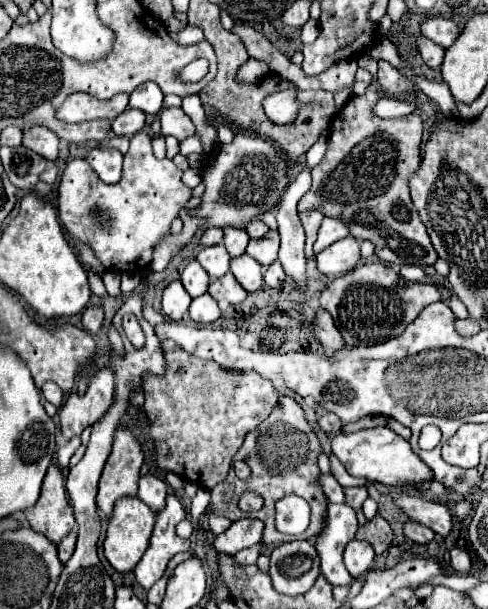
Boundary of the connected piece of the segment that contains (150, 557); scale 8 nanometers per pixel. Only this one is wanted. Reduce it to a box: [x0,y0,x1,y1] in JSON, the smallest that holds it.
[133,495,189,589]

